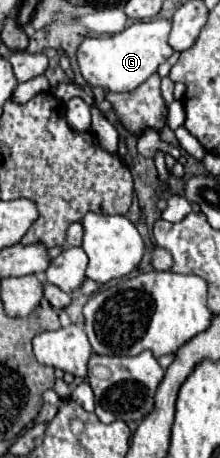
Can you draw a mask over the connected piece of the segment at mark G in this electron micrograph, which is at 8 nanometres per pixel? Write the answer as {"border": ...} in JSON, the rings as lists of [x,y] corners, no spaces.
{"border":[[[151,19],[151,21],[137,21],[131,23],[127,29],[115,35],[105,37],[89,37],[81,43],[77,51],[79,69],[89,85],[103,87],[115,93],[133,91],[145,79],[149,79],[157,67],[173,55],[173,47],[169,45],[169,19]]]}

